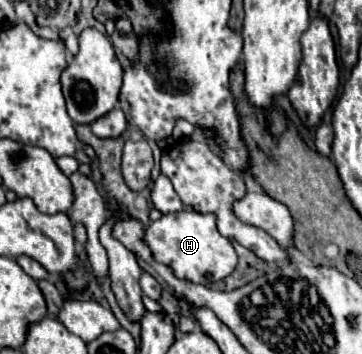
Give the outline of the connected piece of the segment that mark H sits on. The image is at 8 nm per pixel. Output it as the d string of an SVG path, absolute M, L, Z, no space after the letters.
M194 210L164 214L162 218L146 226L144 242L152 250L156 262L170 266L176 278L184 278L194 284L210 286L212 282L218 282L232 274L238 262L232 242L218 232L214 214L196 214Z

